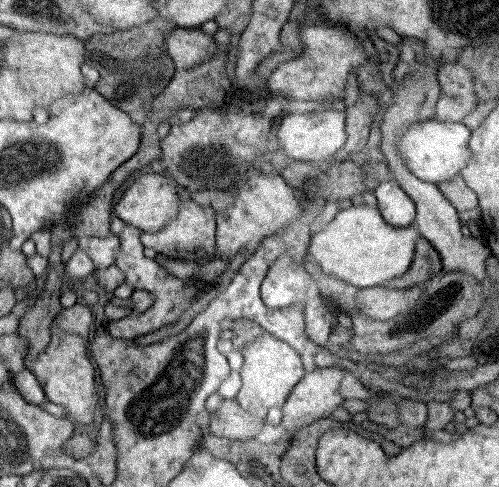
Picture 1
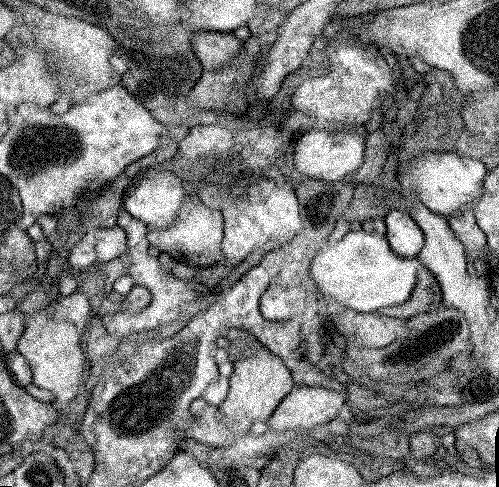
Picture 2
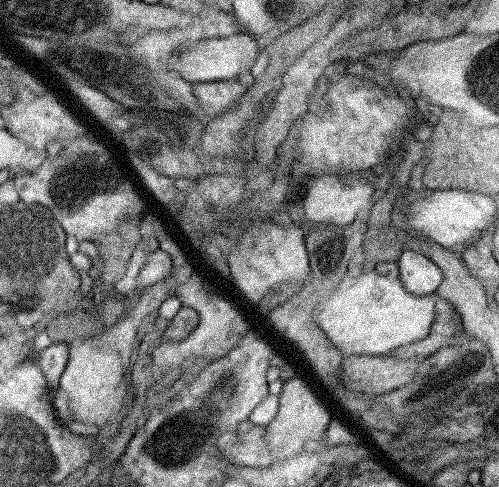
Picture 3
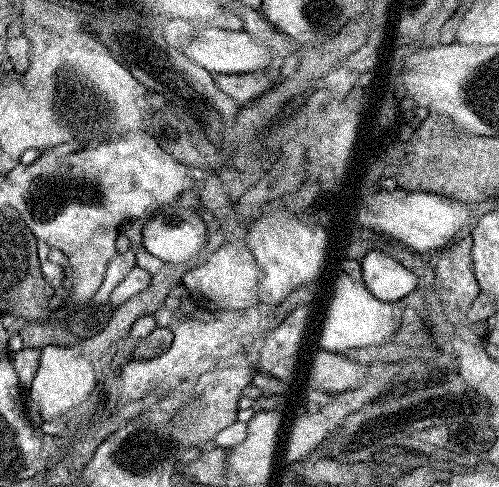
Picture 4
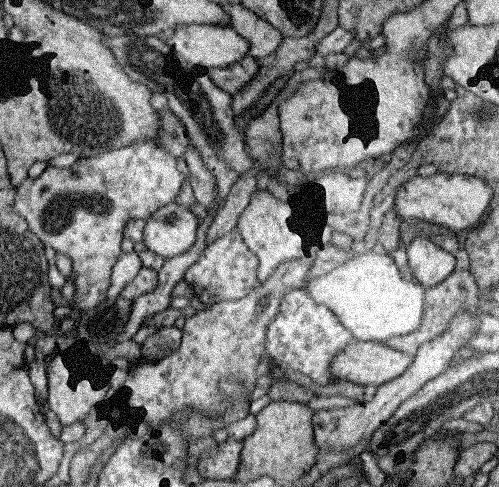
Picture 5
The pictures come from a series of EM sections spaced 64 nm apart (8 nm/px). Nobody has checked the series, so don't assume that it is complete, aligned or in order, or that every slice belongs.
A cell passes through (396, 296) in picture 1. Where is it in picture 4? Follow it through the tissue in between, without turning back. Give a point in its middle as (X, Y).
(326, 372)

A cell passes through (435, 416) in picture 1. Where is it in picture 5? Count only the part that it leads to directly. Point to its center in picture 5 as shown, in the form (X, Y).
(475, 456)

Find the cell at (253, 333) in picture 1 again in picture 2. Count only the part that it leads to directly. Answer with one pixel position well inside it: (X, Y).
(244, 348)

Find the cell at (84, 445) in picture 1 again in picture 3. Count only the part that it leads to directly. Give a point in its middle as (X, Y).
(122, 484)

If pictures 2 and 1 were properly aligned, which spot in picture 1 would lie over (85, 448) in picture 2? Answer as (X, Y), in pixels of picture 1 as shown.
(105, 457)

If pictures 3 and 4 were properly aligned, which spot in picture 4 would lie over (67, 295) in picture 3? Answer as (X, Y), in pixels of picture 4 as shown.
(40, 303)

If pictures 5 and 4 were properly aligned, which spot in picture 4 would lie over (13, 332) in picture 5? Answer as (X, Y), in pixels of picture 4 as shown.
(1, 319)

